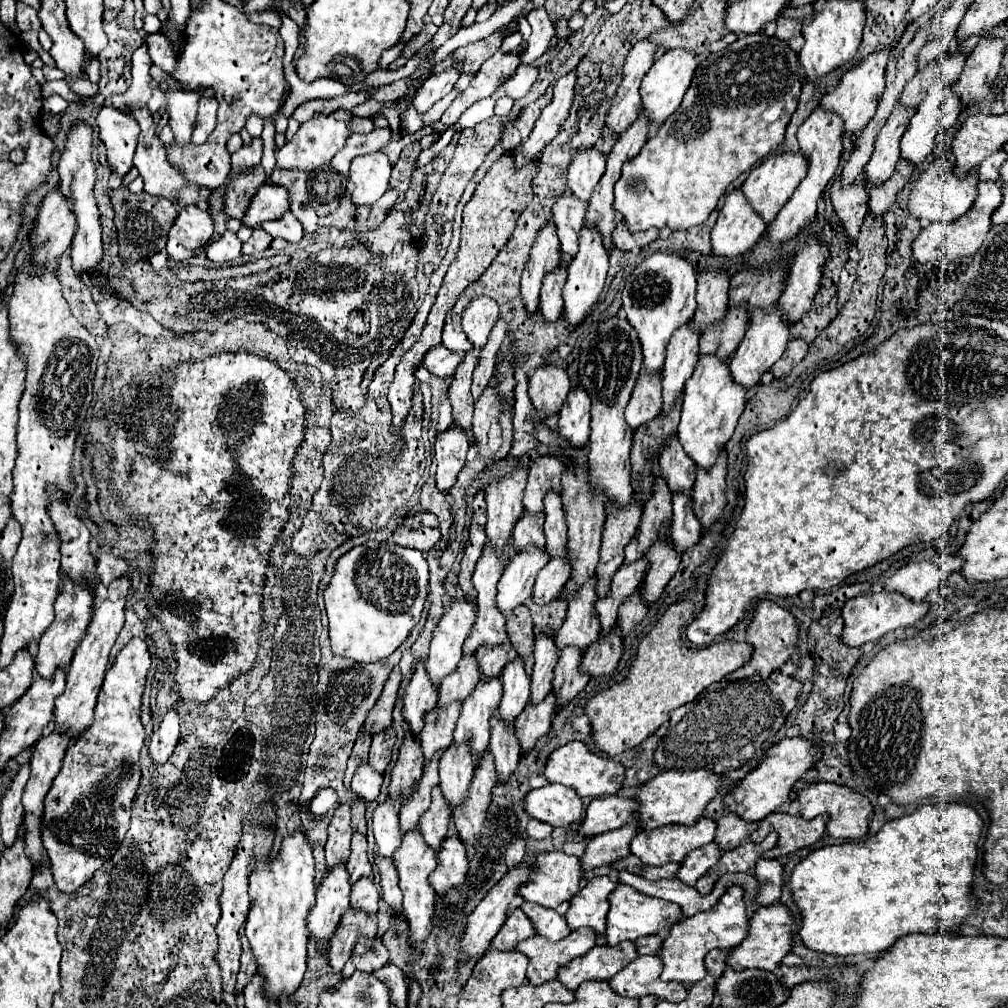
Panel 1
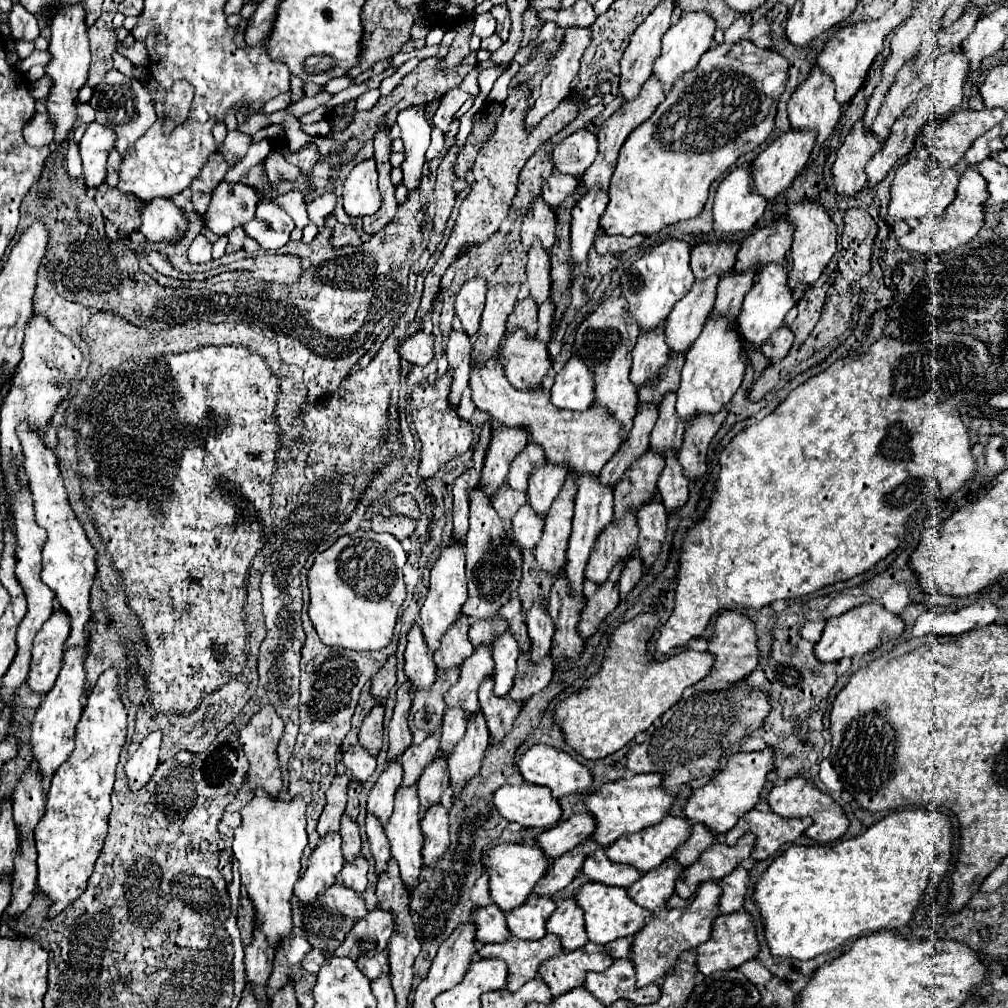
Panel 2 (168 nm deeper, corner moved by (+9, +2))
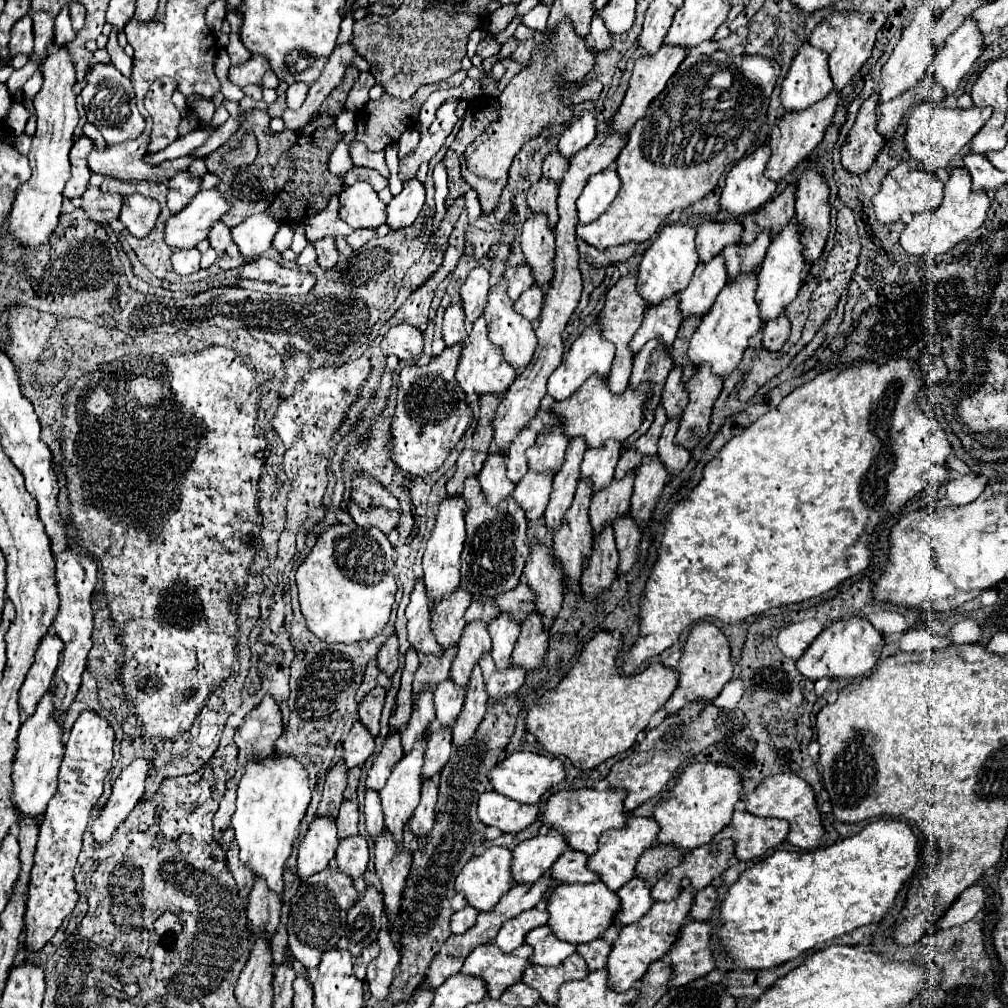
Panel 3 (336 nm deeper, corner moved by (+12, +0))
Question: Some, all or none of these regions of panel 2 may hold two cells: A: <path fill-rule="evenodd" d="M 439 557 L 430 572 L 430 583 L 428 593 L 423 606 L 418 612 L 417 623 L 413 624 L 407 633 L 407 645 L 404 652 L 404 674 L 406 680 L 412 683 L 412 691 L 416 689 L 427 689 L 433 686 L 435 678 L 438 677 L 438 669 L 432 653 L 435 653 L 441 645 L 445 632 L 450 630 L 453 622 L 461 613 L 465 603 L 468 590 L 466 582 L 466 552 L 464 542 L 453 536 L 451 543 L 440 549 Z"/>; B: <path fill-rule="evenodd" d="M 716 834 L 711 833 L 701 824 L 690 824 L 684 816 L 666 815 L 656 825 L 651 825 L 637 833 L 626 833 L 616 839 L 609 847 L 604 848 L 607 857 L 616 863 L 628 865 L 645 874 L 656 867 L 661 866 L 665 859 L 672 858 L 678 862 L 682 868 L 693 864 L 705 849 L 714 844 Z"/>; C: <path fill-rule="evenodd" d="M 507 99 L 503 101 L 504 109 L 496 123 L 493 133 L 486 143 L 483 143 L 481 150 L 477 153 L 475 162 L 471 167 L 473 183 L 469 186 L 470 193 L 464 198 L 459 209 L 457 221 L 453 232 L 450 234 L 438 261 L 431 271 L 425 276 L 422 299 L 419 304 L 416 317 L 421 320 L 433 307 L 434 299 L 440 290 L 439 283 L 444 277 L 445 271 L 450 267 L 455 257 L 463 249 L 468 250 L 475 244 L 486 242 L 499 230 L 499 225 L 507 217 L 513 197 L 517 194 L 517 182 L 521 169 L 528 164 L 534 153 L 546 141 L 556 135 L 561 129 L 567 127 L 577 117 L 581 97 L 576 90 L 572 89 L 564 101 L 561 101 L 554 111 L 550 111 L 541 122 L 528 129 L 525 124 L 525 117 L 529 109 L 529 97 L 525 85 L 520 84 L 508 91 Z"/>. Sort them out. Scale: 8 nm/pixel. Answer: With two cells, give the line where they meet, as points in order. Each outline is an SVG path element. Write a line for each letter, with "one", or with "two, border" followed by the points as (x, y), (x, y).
A: two, border (417, 622), (424, 638), (431, 653)
B: two, border (691, 824), (688, 836), (670, 857)
C: one

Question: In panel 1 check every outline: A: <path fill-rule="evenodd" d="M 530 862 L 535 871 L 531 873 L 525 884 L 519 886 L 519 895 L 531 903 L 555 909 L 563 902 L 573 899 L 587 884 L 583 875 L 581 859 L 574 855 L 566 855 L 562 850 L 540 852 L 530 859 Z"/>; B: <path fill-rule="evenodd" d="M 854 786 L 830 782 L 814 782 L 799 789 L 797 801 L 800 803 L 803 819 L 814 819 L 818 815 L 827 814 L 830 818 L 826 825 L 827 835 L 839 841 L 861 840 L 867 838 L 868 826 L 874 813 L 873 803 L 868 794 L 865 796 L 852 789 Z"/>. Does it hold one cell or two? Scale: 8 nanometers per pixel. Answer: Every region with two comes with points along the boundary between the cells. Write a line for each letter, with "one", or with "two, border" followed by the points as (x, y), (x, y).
A: one
B: one

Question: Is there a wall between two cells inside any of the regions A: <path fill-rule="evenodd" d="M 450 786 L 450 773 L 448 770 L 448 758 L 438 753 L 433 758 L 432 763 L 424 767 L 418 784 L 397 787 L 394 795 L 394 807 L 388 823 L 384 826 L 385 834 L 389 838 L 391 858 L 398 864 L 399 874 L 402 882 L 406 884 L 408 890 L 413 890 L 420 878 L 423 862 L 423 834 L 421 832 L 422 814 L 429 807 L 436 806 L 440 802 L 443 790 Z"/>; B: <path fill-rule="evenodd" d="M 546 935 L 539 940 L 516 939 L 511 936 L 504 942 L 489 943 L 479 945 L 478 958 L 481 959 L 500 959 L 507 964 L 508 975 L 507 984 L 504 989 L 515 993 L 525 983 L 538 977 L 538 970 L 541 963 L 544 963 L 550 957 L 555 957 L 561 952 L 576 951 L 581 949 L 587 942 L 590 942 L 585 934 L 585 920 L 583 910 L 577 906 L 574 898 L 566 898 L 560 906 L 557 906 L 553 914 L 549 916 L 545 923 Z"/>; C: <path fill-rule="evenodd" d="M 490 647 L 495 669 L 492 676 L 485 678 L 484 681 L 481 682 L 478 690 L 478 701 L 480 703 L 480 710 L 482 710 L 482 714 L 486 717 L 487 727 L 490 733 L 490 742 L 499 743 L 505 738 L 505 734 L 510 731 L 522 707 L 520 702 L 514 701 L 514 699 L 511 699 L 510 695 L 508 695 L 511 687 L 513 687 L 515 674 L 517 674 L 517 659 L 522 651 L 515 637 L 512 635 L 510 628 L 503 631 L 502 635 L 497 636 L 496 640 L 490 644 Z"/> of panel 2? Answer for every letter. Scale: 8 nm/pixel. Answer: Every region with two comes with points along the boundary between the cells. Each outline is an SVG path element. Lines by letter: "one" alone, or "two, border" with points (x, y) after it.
A: two, border (418, 784), (417, 797), (422, 813)
B: two, border (546, 934), (554, 934), (560, 940), (560, 947), (563, 951)
C: two, border (492, 676), (493, 692), (500, 696), (507, 695)

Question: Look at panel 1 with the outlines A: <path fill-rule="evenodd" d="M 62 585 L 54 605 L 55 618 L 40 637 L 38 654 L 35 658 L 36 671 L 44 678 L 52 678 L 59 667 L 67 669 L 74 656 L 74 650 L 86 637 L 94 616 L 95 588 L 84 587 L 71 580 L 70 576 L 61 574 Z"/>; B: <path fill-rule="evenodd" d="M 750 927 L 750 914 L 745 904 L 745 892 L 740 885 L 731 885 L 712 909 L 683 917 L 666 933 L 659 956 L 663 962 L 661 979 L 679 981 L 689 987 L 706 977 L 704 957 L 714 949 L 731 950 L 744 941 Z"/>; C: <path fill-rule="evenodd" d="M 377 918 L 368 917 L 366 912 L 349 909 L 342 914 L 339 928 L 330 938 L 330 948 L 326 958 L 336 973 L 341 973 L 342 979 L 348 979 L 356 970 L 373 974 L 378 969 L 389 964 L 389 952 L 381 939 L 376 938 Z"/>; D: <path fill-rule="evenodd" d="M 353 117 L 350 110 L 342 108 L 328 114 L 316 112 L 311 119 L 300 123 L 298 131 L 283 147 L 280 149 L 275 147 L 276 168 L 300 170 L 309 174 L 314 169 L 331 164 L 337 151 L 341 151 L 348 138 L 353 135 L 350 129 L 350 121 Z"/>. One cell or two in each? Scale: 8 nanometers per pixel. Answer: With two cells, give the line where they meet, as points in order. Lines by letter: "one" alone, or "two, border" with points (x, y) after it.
A: one
B: one
C: two, border (375, 938), (361, 936), (356, 941), (341, 968), (341, 972)
D: one

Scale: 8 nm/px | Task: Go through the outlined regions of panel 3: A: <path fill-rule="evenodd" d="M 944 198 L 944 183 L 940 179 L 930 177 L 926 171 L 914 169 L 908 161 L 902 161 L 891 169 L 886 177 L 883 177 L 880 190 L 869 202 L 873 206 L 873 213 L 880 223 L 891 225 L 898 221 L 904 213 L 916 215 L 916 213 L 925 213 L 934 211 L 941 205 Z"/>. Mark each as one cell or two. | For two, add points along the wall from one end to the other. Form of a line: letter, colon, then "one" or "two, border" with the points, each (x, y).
A: one

